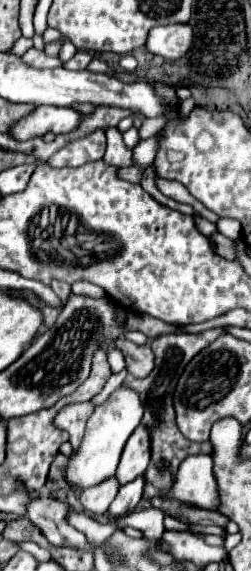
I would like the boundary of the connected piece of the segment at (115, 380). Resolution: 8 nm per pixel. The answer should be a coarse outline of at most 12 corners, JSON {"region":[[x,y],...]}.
{"region":[[126,370],[112,374],[104,390],[92,400],[102,404],[128,376]]}

